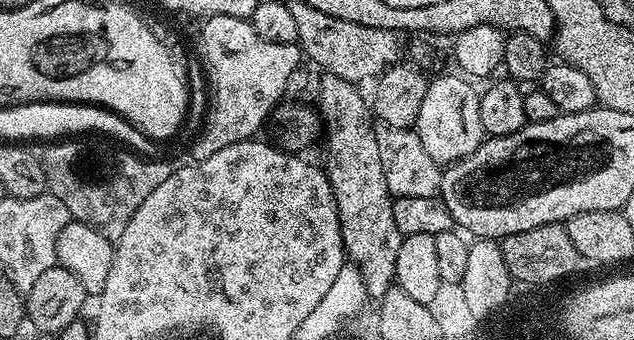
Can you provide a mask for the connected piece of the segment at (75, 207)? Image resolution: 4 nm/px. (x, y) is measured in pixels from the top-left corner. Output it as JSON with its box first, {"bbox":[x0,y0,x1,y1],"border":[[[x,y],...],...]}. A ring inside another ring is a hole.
{"bbox":[40,138,172,242],"border":[[[66,138],[61,142],[50,142],[40,152],[40,159],[46,175],[48,192],[64,202],[73,219],[84,222],[104,234],[111,242],[117,242],[120,234],[124,234],[124,226],[132,222],[132,214],[140,210],[140,205],[164,178],[172,171],[171,165],[166,165],[162,158],[143,158],[122,146],[108,144],[89,144],[86,138]]]}

